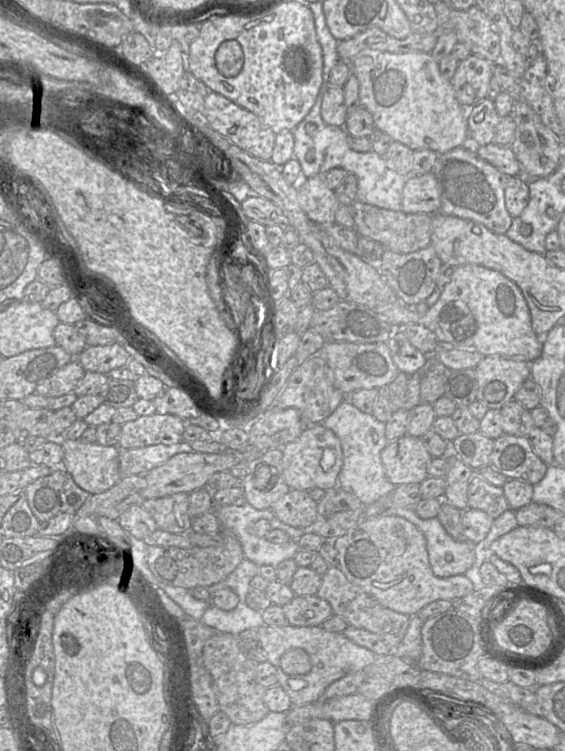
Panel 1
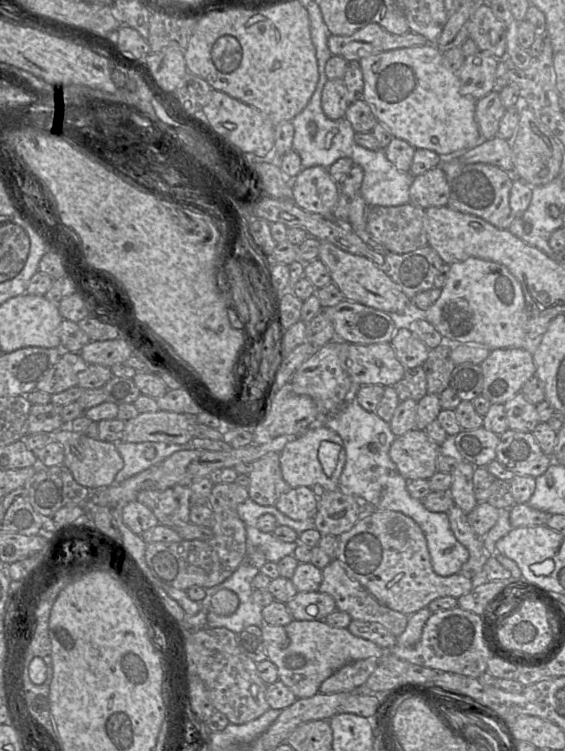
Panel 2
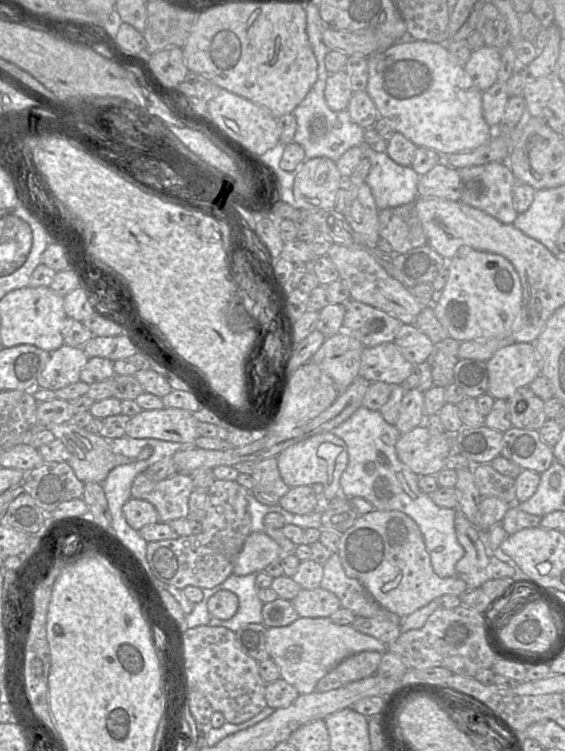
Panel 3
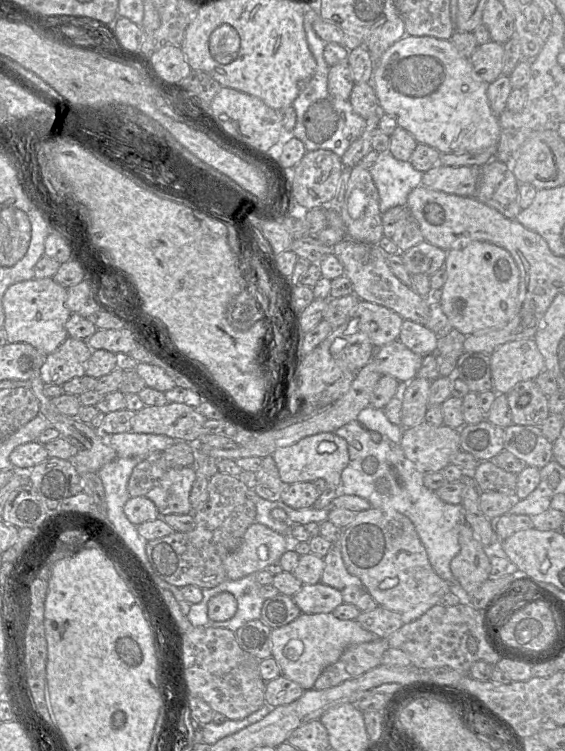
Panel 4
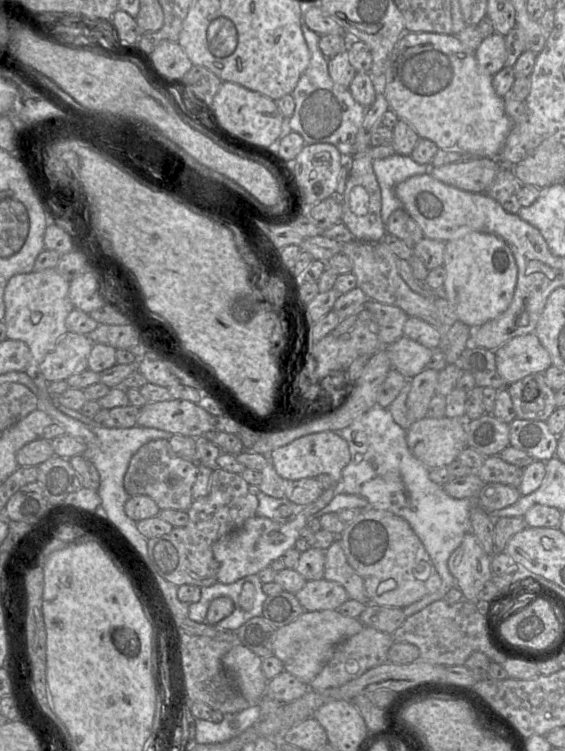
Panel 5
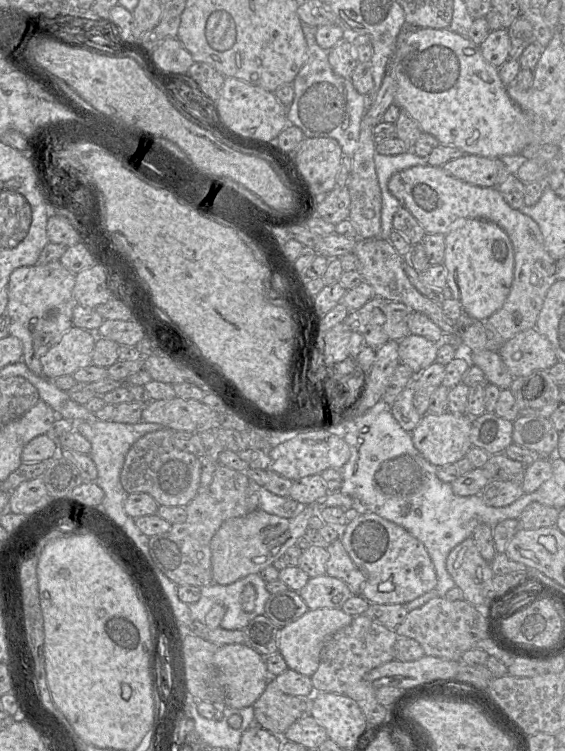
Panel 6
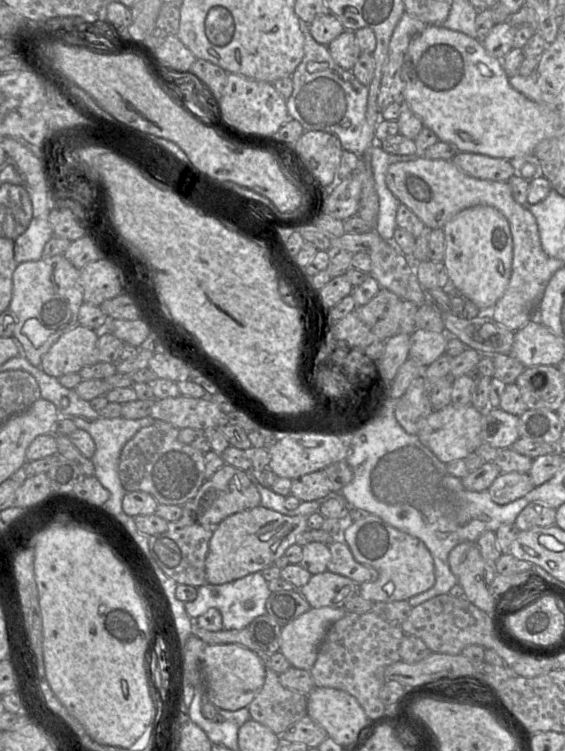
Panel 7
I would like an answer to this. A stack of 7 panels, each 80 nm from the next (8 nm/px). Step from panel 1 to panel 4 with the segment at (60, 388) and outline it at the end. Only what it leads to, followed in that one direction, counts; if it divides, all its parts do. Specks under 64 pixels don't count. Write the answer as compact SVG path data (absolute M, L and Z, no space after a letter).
M68 336L59 347L46 355L40 368L45 385L63 385L74 377L85 375L92 349L86 340Z

